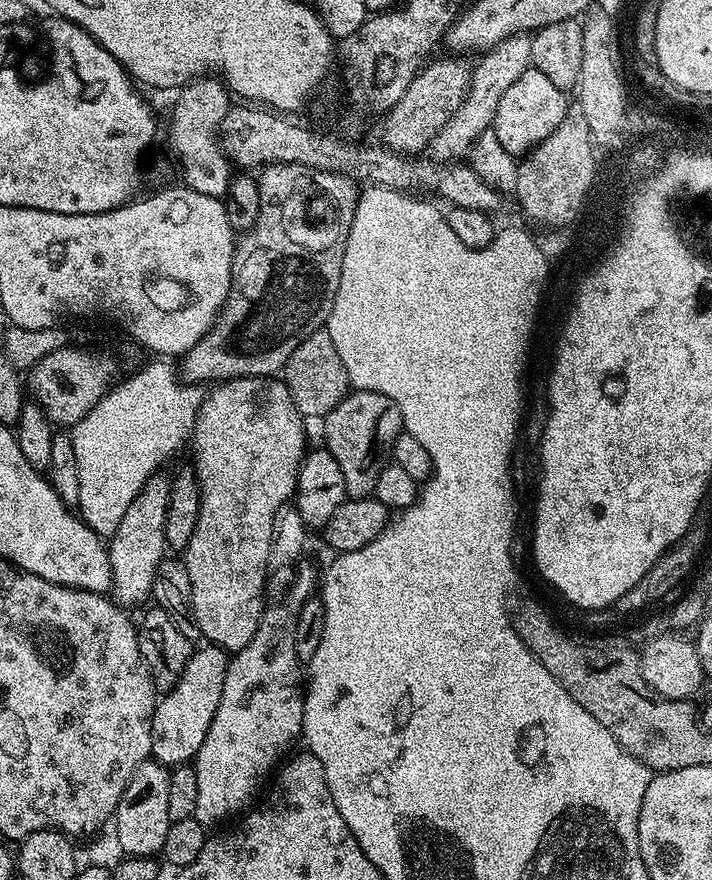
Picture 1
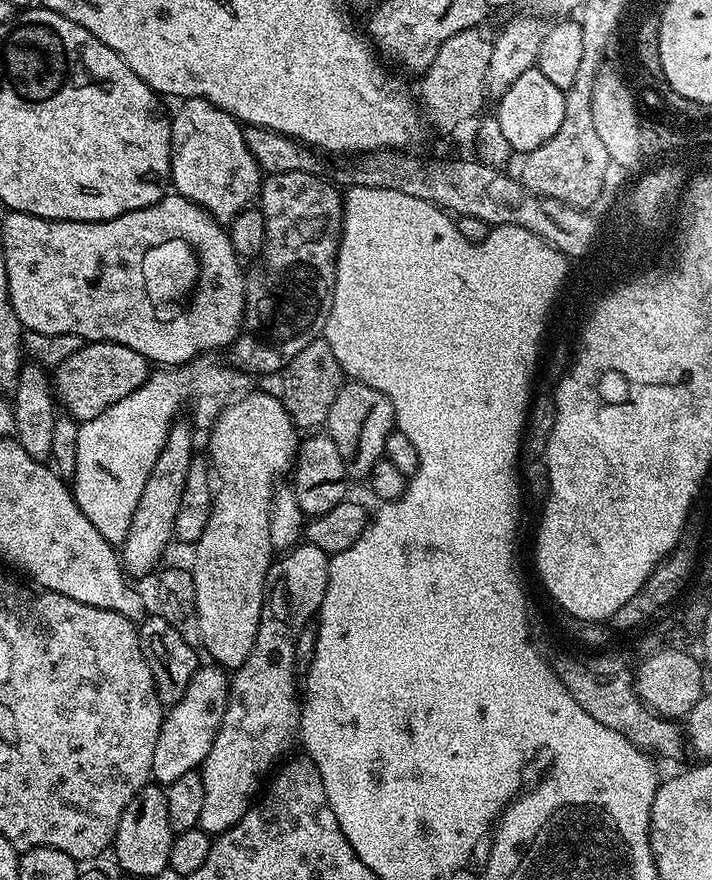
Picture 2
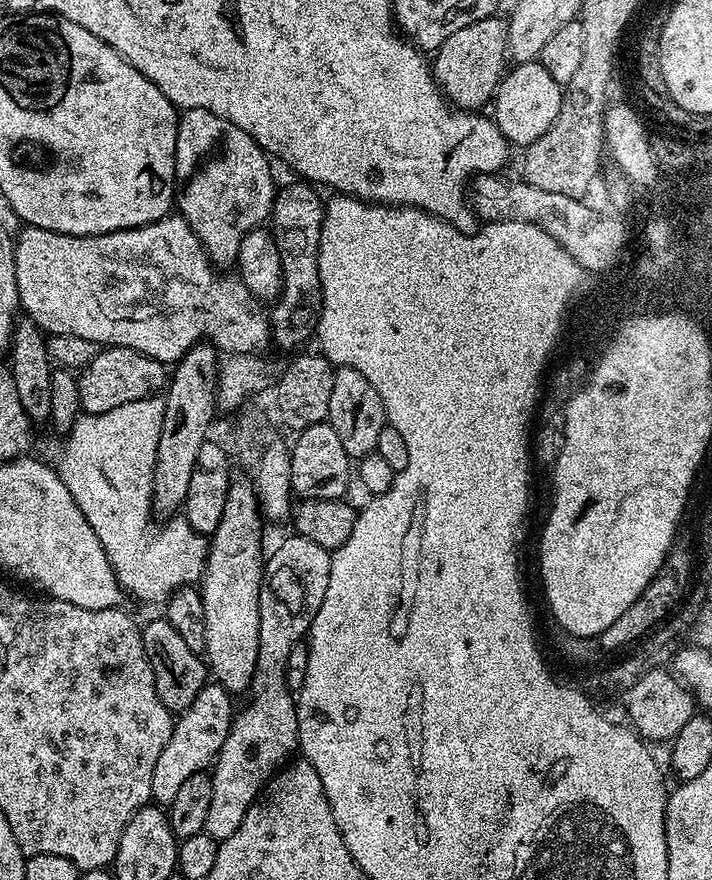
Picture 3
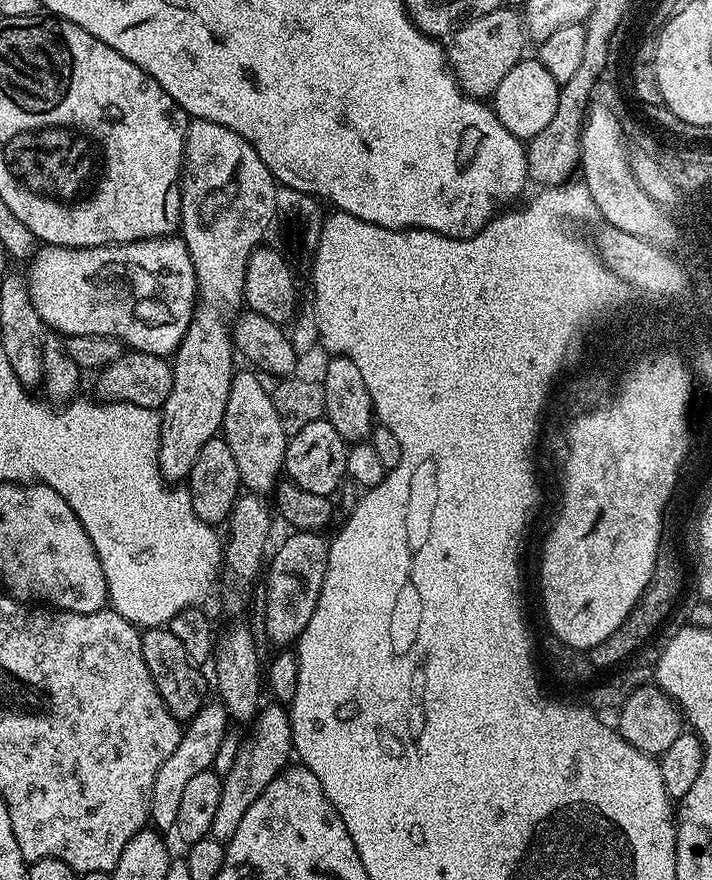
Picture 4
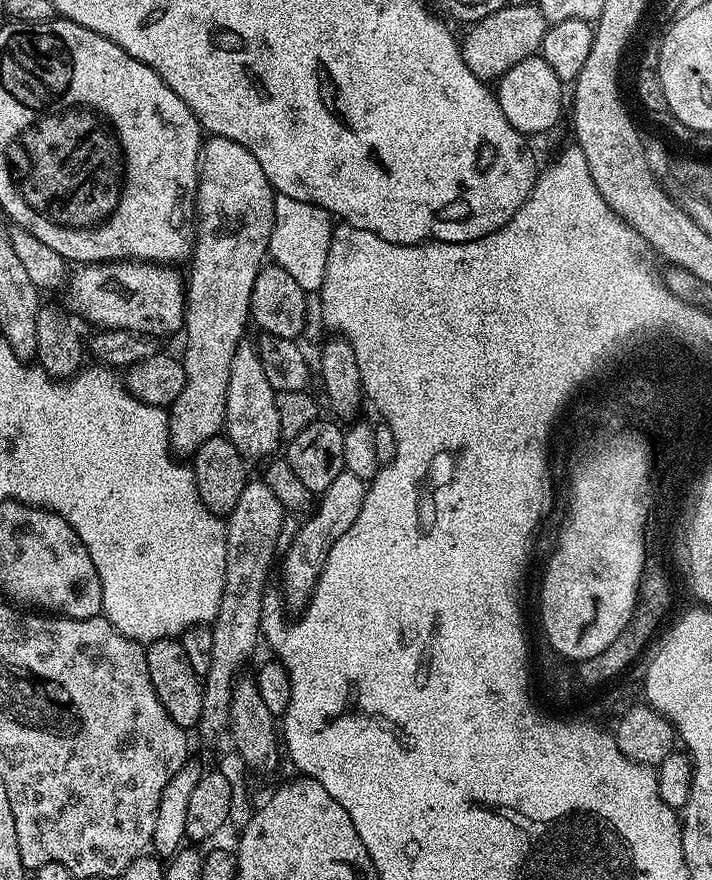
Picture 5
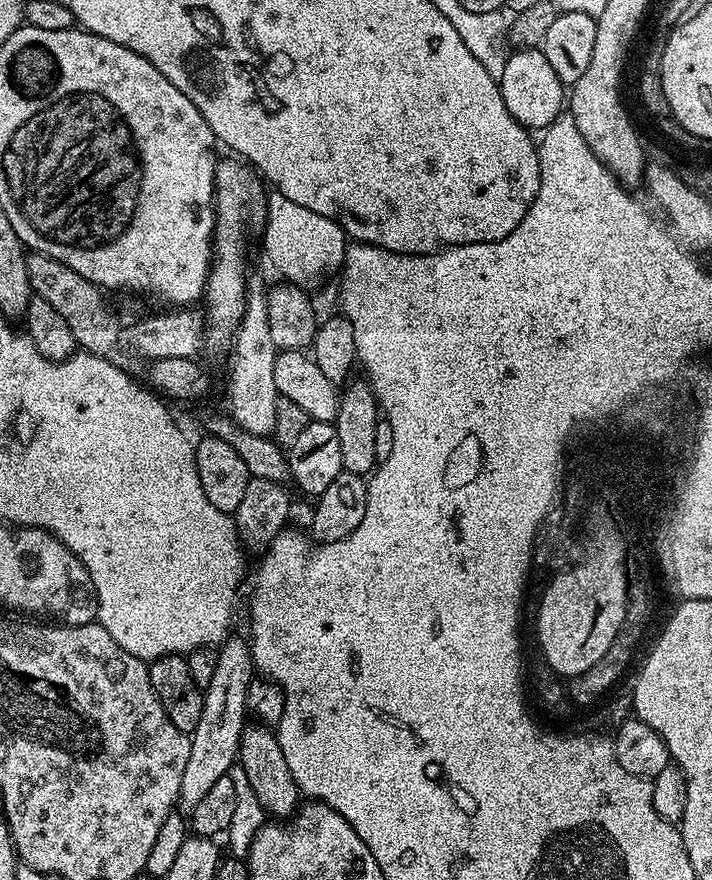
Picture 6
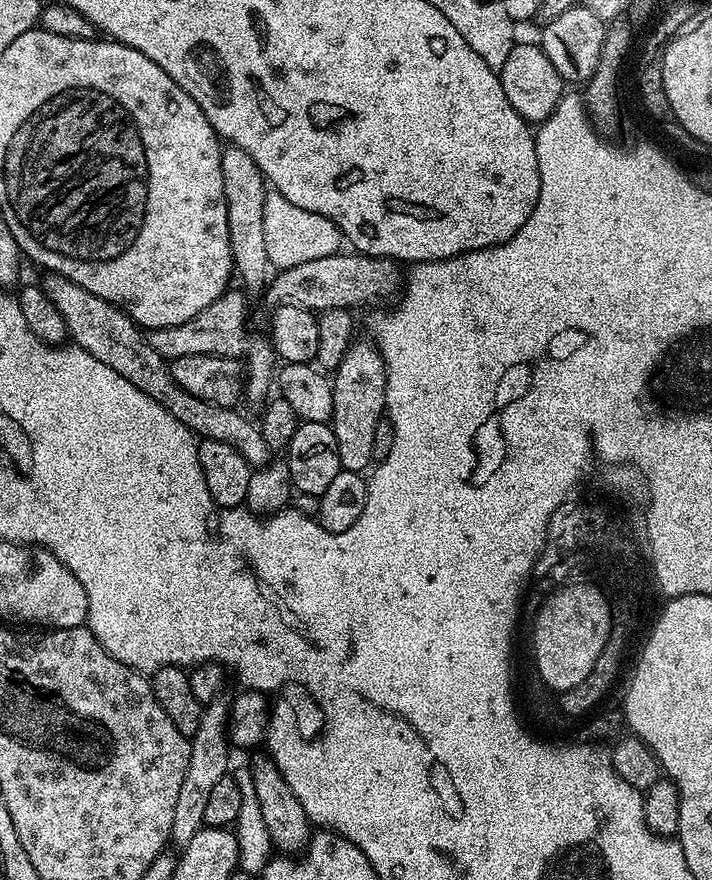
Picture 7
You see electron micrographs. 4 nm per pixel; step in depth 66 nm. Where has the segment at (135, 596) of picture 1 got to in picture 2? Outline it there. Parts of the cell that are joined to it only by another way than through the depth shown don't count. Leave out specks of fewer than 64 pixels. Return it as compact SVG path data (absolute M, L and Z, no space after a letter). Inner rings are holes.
M184 418L177 419L168 431L158 462L154 462L154 470L150 470L146 478L146 486L142 486L142 498L138 500L130 530L124 539L122 563L125 573L144 576L147 572L157 571L156 563L163 558L168 543L174 540L174 518L178 518L178 506L182 502L182 490L186 490L186 474L190 474L193 455L192 428Z

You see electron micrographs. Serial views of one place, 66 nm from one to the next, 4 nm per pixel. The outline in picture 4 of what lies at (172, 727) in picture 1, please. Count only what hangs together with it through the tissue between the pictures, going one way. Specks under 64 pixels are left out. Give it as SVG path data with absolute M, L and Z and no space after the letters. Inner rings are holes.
M205 703L204 707L198 710L196 717L187 721L178 742L178 750L174 750L170 758L166 758L166 762L158 770L158 778L154 778L154 790L150 794L150 810L152 811L150 820L157 829L175 829L186 782L190 782L194 774L215 765L216 755L220 752L220 743L224 740L224 731L227 730L228 724L230 725L230 717L223 703L215 703Z

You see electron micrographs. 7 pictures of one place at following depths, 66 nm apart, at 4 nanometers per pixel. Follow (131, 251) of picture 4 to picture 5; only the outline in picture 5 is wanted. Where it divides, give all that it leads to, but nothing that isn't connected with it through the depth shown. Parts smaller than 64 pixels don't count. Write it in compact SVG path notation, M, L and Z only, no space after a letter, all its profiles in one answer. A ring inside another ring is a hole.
M117 260L103 264L85 264L71 273L66 284L68 296L80 316L97 329L121 328L138 332L141 336L161 338L171 332L179 333L184 326L184 309L186 307L186 284L175 272L175 267L165 266L160 262L137 262L135 260Z

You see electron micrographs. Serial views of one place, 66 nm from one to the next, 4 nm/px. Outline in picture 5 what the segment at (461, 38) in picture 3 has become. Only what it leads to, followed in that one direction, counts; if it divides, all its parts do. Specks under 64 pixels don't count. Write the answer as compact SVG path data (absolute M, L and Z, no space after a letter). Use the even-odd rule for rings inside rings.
M509 3L494 14L477 20L462 36L462 51L466 66L479 80L485 82L499 81L511 68L518 66L526 58L537 55L548 32L550 24L545 20L539 7L514 6Z

